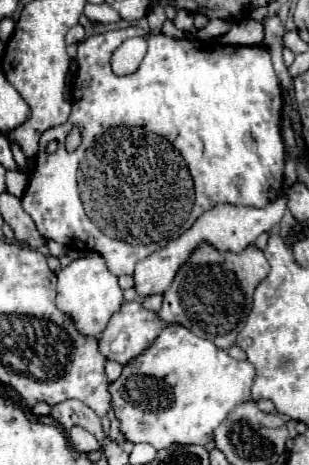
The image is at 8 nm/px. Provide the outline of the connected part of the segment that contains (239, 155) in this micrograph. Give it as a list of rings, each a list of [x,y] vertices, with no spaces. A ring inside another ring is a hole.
[[[127,27],[93,35],[79,43],[77,65],[73,111],[65,125],[43,133],[31,181],[21,197],[23,209],[31,215],[45,239],[65,243],[69,249],[99,251],[113,275],[133,275],[135,263],[185,233],[211,205],[233,203],[265,207],[277,197],[283,187],[287,157],[281,135],[283,99],[271,55],[265,47],[235,47],[203,39],[169,39],[163,33],[147,35],[141,27]],[[129,37],[145,37],[149,45],[147,55],[135,73],[115,77],[109,65],[111,53]],[[73,125],[81,127],[83,139],[77,151],[67,153],[63,143]],[[49,141],[59,143],[53,155],[45,155],[43,151]]]

